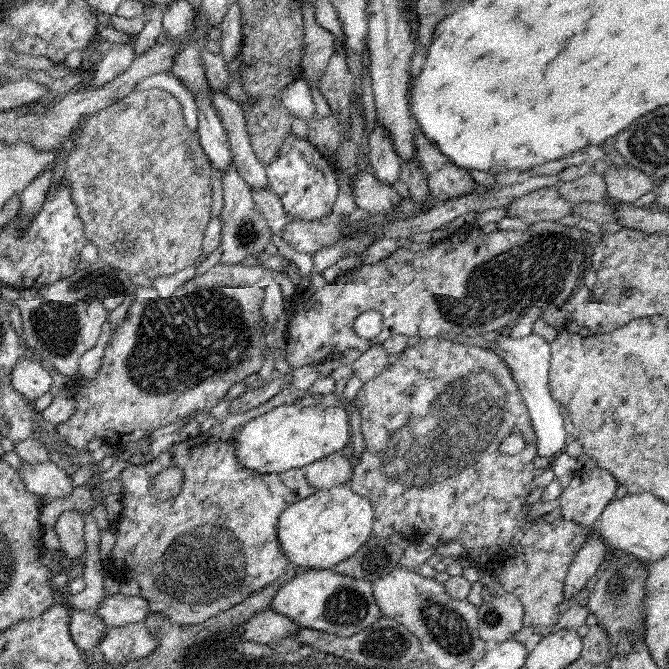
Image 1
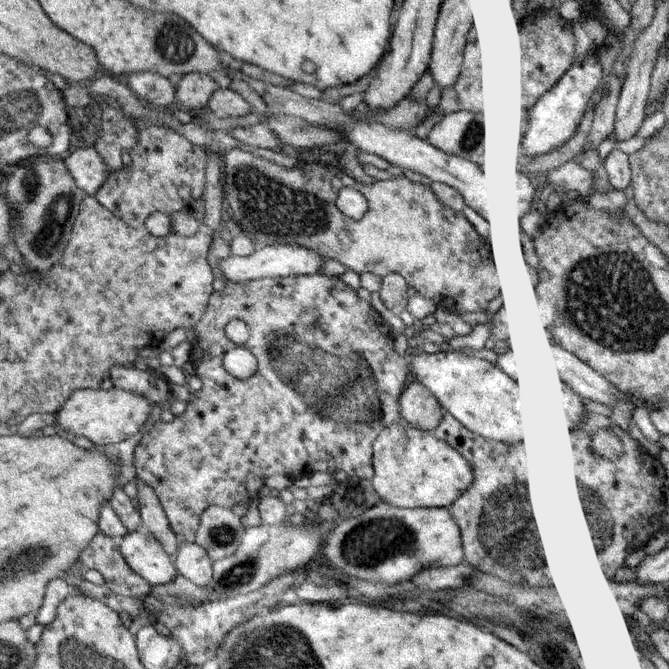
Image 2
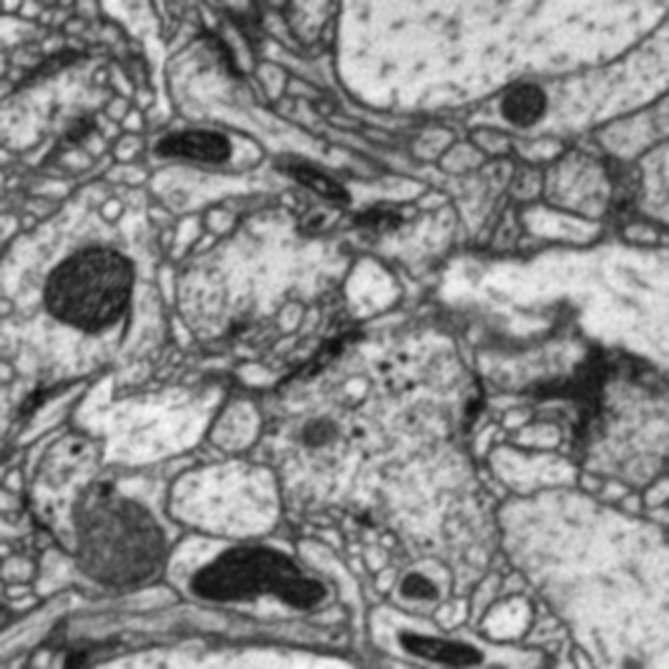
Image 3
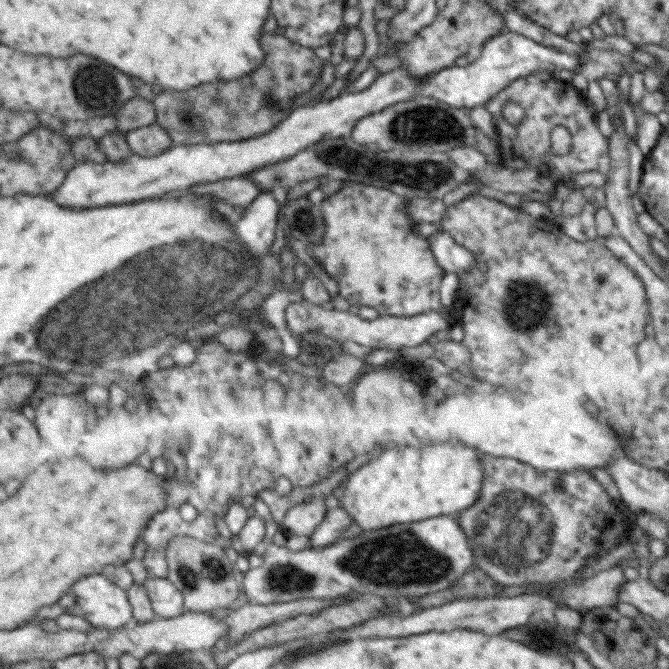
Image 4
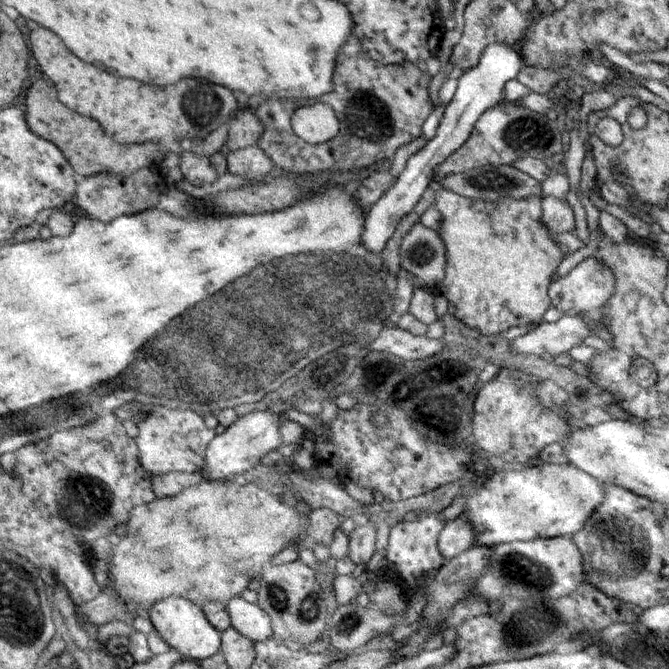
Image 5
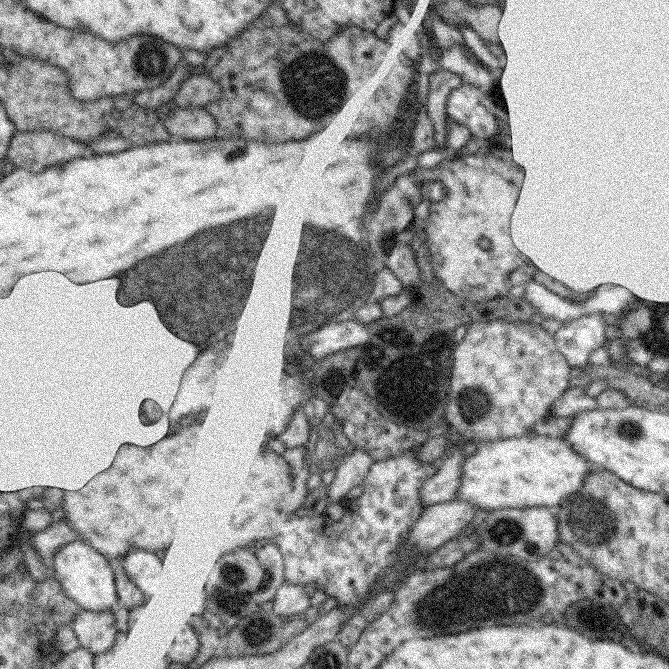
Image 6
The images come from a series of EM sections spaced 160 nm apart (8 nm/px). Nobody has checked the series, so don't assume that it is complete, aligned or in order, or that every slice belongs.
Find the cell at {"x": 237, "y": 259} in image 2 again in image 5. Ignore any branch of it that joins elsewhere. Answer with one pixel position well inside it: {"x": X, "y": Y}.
{"x": 479, "y": 90}

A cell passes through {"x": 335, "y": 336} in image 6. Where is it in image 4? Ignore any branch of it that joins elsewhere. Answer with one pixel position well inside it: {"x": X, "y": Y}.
{"x": 397, "y": 333}

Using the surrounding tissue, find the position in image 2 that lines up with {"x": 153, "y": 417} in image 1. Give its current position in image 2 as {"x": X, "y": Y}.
{"x": 627, "y": 379}

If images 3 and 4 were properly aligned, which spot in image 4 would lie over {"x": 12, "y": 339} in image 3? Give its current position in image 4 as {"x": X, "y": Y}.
{"x": 597, "y": 364}

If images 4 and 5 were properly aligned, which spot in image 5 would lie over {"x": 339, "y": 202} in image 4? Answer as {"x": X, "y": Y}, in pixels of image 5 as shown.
{"x": 438, "y": 224}

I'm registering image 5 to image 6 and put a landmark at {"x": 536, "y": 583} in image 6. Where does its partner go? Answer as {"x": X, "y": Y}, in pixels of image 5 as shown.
{"x": 585, "y": 609}

